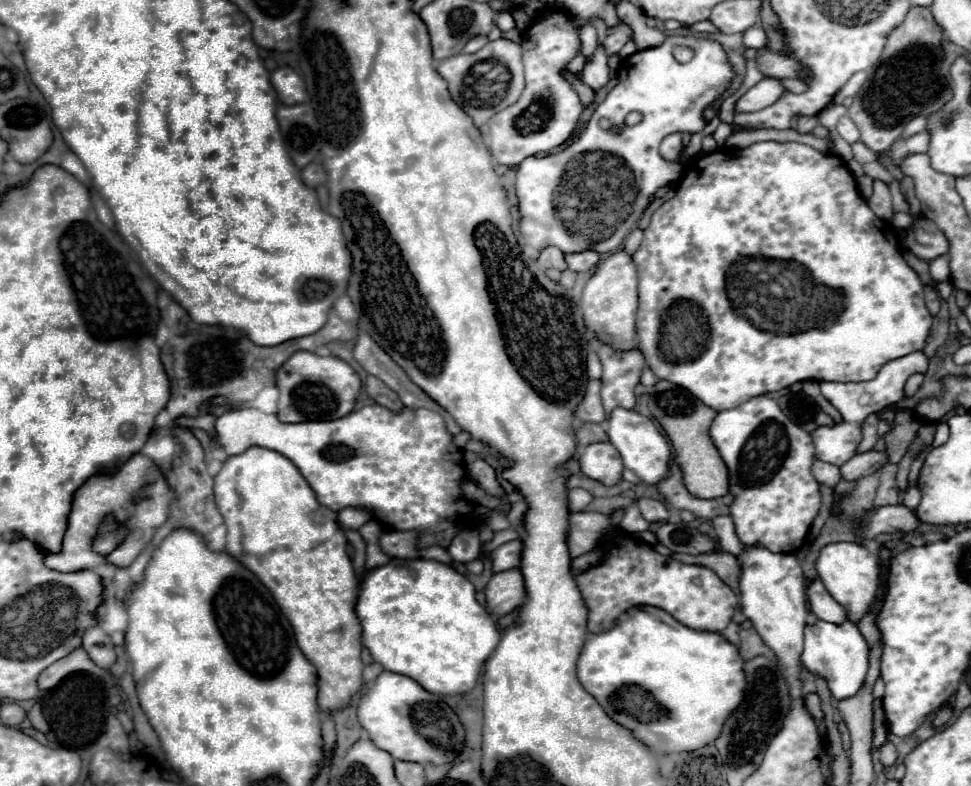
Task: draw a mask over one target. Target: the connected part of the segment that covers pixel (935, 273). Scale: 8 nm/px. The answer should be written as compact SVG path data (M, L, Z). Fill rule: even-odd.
M948 255L937 256L936 259L930 259L930 275L934 281L948 281L950 279L950 259Z

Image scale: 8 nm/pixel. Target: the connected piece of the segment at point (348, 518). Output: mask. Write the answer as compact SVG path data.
M346 507L344 511L338 513L338 523L342 523L344 529L358 529L364 523L368 523L372 519L372 515L364 509L354 509L354 507Z

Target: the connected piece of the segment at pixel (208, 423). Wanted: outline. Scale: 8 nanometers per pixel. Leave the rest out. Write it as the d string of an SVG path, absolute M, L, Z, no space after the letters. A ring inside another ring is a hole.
M204 413L198 417L186 417L182 416L178 418L175 423L176 425L180 425L187 428L199 428L208 435L210 435L210 439L214 441L214 437L216 437L216 429L214 429L214 421L216 421L216 413Z

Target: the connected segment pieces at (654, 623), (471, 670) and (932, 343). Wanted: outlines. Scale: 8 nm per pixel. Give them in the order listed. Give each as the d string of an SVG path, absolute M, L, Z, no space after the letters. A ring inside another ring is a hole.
M632 607L632 609L624 611L608 631L594 633L586 639L586 643L582 647L582 653L578 657L578 679L580 679L582 687L602 705L602 709L616 723L628 727L634 733L634 737L638 737L652 751L656 751L656 753L680 753L680 751L694 751L694 749L700 749L704 745L716 741L716 737L720 735L720 729L724 725L724 719L742 703L742 695L744 695L744 687L746 687L742 667L744 667L744 661L742 661L738 649L730 641L726 641L720 633L706 633L706 631L688 629L686 625L678 623L672 615L668 615L666 611L656 609L656 607L650 607L650 609L648 607Z
M430 559L390 561L384 567L368 571L360 585L358 619L362 623L362 639L370 655L386 671L406 675L434 695L470 693L478 675L500 641L500 629L494 615L476 601L474 585L456 569Z
M942 301L938 315L934 315L934 319L932 319L932 329L930 329L930 335L926 339L924 353L928 357L932 357L938 351L938 347L944 345L946 337L948 337L948 305L946 305L946 301Z

